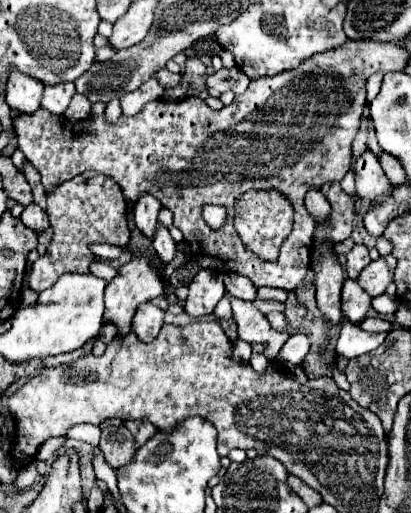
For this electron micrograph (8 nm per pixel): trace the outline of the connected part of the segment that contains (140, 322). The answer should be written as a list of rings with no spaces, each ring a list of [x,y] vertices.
[[[146,302],[146,304],[140,304],[136,308],[132,330],[136,332],[136,336],[142,342],[150,342],[158,336],[162,324],[164,324],[164,310],[150,304],[150,302]]]

